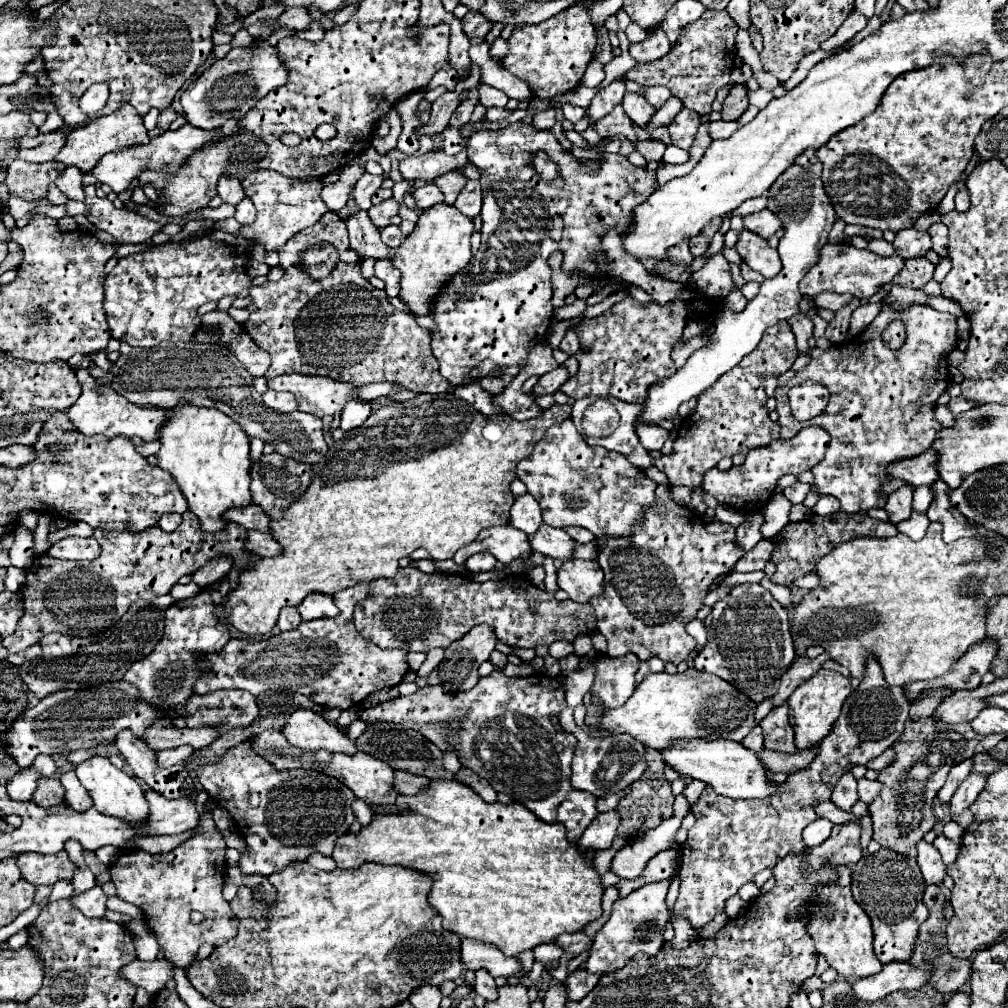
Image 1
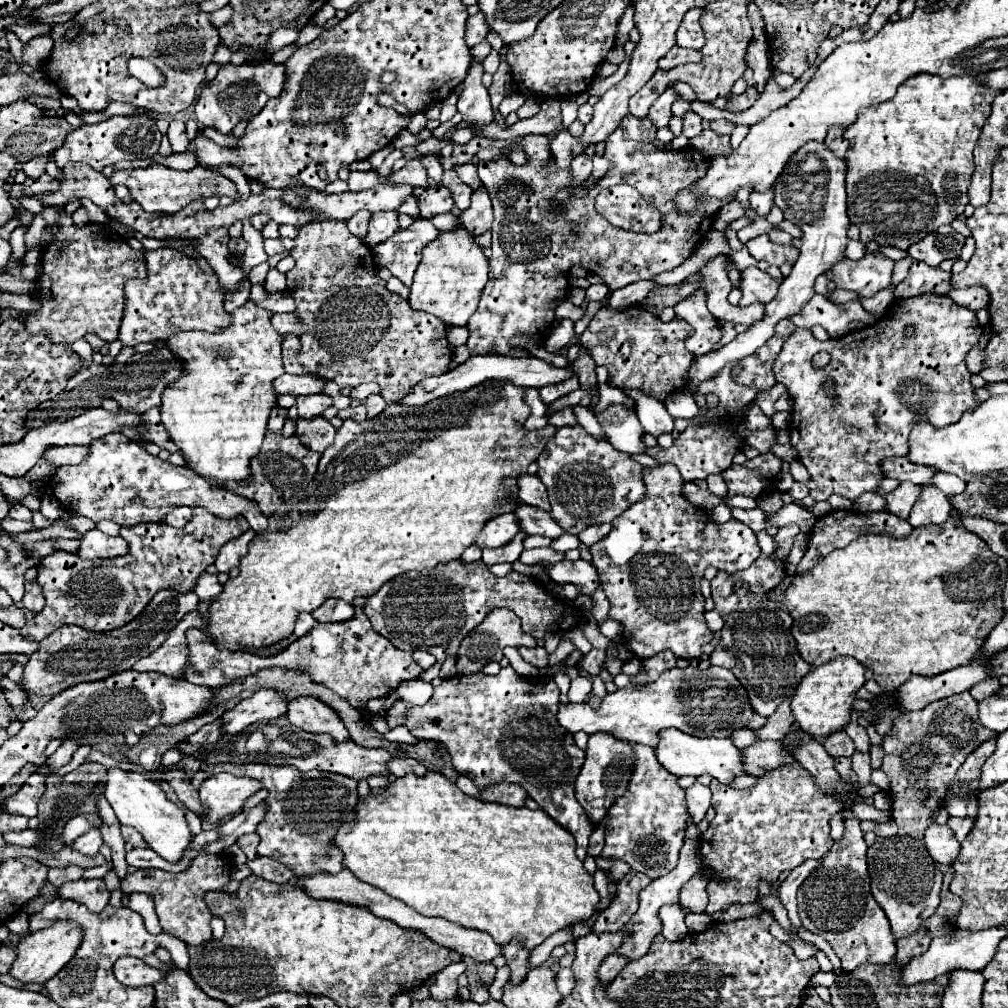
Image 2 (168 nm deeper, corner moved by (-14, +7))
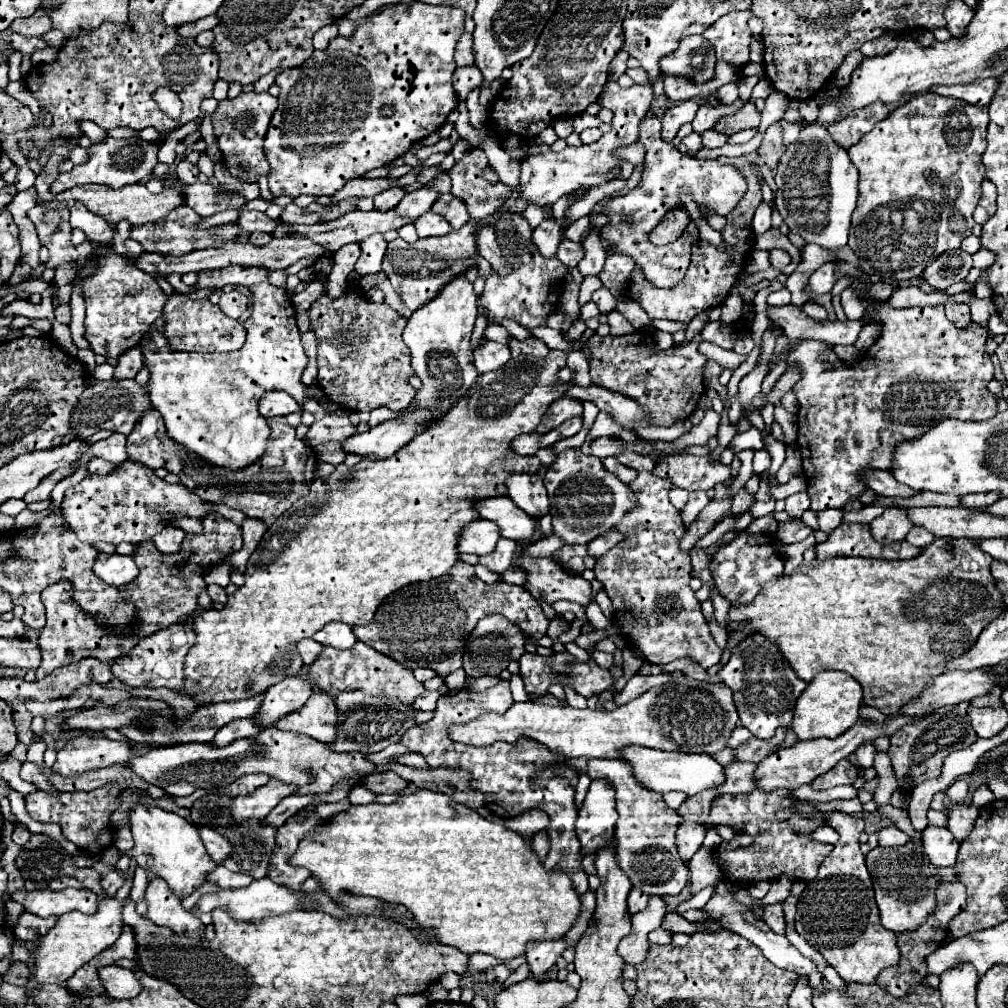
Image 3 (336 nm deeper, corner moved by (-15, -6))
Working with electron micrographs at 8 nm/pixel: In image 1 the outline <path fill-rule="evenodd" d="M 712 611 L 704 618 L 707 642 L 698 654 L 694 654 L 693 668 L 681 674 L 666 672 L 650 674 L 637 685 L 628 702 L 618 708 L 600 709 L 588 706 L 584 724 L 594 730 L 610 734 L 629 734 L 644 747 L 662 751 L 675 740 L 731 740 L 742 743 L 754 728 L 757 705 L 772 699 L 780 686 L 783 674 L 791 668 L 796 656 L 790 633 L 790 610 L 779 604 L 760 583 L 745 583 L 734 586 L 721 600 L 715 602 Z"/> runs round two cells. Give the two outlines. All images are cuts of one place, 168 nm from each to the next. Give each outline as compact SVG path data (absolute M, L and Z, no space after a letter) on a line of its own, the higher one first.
M760 583L734 586L711 608L703 621L707 642L692 656L693 667L729 682L756 705L772 699L783 674L797 657L790 633L790 610L783 608Z
M688 668L681 674L674 675L666 672L650 674L641 680L641 684L637 685L628 702L618 708L600 709L595 705L588 706L586 711L586 720L584 724L594 728L594 730L604 730L610 734L629 734L634 740L640 742L644 747L654 748L662 751L675 740L731 740L731 742L742 743L754 728L755 712L757 705L752 702L743 692L737 691L732 684L722 680L714 674L699 672L696 668Z

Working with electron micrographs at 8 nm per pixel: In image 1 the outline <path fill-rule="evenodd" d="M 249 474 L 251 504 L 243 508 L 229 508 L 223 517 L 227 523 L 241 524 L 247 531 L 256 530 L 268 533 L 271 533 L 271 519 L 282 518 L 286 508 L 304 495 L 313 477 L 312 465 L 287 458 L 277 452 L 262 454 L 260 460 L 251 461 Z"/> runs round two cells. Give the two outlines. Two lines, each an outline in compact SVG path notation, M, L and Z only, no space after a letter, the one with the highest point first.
M277 452L262 454L260 460L251 461L249 474L251 504L260 506L270 519L282 518L286 508L304 495L313 477L312 465L287 458Z
M248 504L248 507L243 508L229 508L225 511L223 517L227 523L235 522L236 524L241 524L243 529L247 531L256 530L271 533L271 519L256 504Z

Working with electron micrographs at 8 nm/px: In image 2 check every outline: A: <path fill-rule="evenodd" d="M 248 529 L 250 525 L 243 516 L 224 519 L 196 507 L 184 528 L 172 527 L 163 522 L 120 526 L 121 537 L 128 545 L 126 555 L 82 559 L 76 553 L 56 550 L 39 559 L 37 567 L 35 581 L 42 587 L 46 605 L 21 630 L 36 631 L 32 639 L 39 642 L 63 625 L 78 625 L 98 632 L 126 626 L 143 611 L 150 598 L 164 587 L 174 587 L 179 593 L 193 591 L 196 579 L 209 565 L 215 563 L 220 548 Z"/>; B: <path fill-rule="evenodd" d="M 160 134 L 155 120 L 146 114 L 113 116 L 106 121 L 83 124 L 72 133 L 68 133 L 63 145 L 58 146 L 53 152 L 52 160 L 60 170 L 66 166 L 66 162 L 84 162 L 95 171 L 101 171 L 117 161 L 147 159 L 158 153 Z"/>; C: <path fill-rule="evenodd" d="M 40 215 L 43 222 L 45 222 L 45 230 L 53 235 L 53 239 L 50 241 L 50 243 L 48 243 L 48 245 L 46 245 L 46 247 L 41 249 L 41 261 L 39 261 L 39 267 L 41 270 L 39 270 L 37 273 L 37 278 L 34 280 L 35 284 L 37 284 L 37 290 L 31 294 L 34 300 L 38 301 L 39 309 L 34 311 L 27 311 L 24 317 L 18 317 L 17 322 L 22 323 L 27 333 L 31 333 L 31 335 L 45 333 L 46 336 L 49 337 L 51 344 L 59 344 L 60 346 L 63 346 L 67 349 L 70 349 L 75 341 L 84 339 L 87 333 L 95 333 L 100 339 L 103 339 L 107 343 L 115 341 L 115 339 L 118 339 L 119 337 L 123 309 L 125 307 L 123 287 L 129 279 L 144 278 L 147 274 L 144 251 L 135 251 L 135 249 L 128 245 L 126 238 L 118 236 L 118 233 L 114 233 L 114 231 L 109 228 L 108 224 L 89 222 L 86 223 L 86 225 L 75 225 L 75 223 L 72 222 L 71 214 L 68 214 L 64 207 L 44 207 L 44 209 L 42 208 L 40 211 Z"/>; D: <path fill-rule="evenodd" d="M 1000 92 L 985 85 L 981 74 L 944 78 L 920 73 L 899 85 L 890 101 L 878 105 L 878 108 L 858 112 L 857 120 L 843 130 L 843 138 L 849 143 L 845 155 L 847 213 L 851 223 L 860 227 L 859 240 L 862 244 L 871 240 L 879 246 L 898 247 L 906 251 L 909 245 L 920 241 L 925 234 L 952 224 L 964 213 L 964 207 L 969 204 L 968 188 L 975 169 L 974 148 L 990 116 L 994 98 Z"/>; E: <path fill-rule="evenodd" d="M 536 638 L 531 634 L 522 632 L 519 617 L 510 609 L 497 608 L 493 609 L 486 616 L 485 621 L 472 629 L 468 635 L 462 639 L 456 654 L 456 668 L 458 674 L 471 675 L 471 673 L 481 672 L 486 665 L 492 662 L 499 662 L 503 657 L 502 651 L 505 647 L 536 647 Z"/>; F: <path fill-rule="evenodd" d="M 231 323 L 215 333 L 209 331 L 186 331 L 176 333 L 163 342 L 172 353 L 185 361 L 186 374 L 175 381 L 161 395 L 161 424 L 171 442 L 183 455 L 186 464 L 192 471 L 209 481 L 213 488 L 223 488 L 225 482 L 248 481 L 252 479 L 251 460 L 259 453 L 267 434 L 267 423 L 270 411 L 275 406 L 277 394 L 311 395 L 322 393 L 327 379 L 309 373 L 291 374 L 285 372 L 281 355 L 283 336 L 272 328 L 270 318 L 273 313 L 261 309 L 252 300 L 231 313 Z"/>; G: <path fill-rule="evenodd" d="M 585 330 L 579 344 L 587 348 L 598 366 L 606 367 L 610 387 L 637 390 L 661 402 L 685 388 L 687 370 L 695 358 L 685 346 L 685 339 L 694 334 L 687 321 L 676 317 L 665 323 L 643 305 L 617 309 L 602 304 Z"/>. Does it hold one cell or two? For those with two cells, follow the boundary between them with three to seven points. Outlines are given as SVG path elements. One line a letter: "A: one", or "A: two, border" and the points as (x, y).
A: one
B: one
C: one
D: one
E: one
F: two, border (285, 372), (280, 374), (272, 383), (273, 389), (277, 393)
G: one

